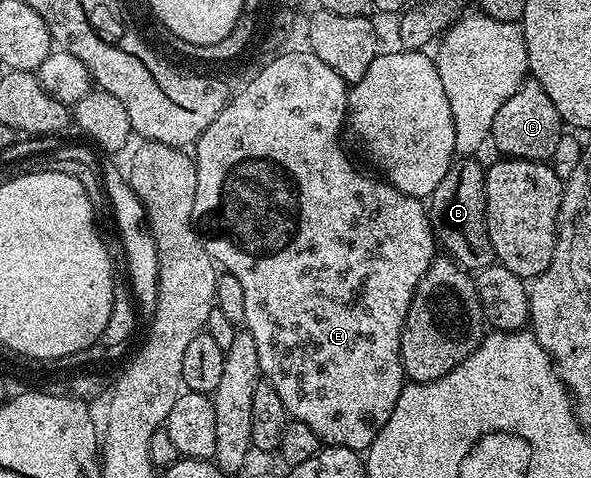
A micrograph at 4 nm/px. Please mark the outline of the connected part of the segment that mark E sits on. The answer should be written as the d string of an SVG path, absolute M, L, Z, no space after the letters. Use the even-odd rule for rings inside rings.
M287 51L272 55L275 57L256 76L250 77L246 90L228 99L221 114L209 122L207 129L195 141L193 159L197 170L197 194L193 198L191 221L195 224L195 232L204 250L222 271L233 274L233 278L241 282L241 290L245 290L245 330L253 334L253 342L257 342L257 362L262 379L271 384L273 390L277 390L288 417L305 422L305 426L311 427L313 434L317 434L324 445L352 448L354 452L362 453L371 447L381 426L389 422L389 414L393 414L397 398L401 398L405 383L399 353L401 334L409 314L409 302L413 302L413 294L417 290L417 282L421 282L425 270L437 255L437 237L431 227L428 205L420 197L405 194L382 178L374 180L358 172L354 162L347 157L339 141L343 128L345 132L349 91L347 81L337 74L337 70L333 70L333 66L325 66L325 62L321 62L315 52Z

